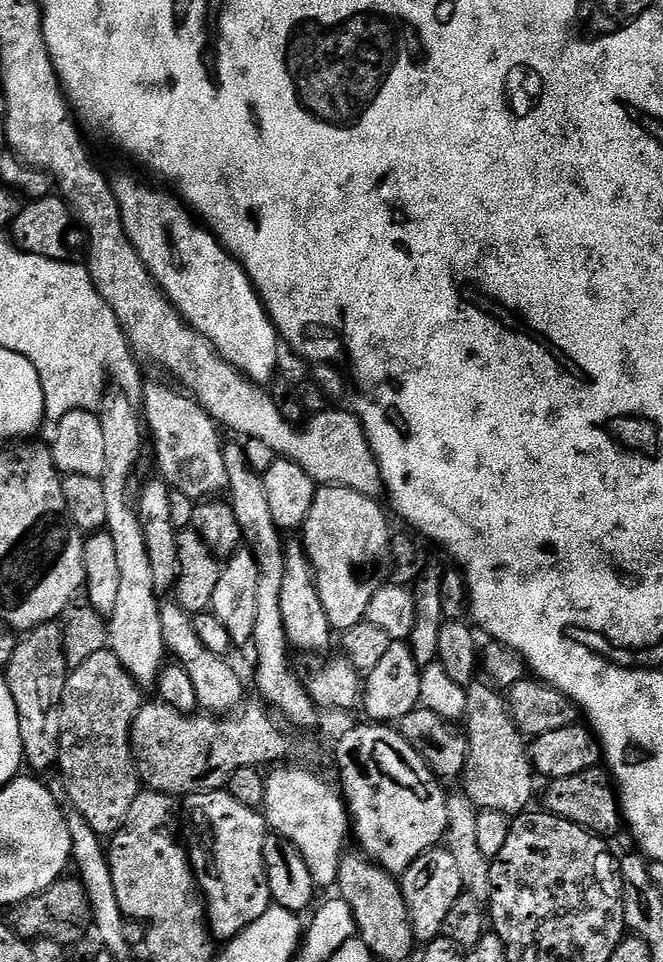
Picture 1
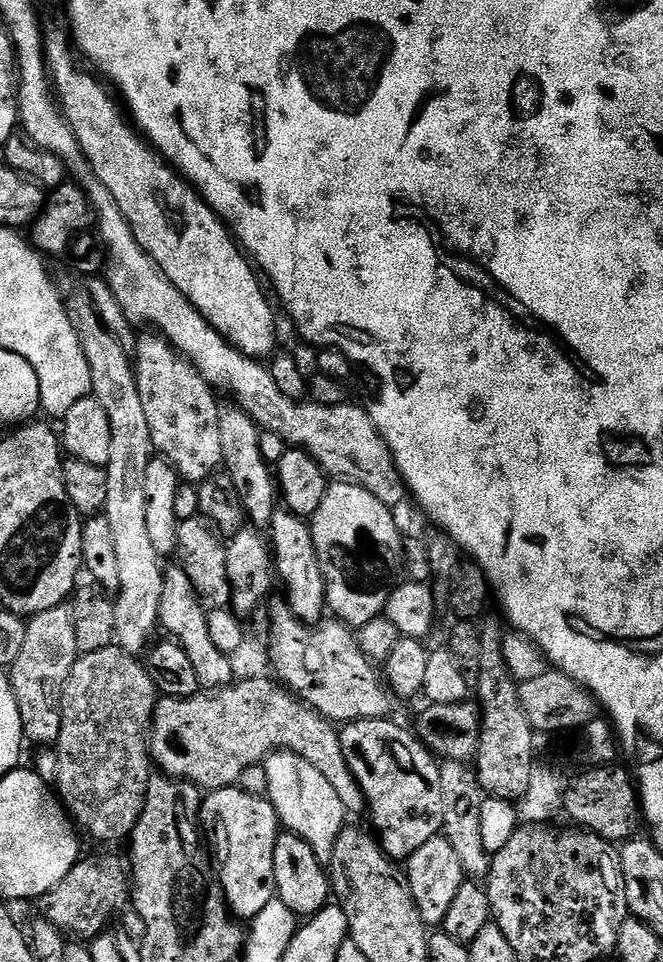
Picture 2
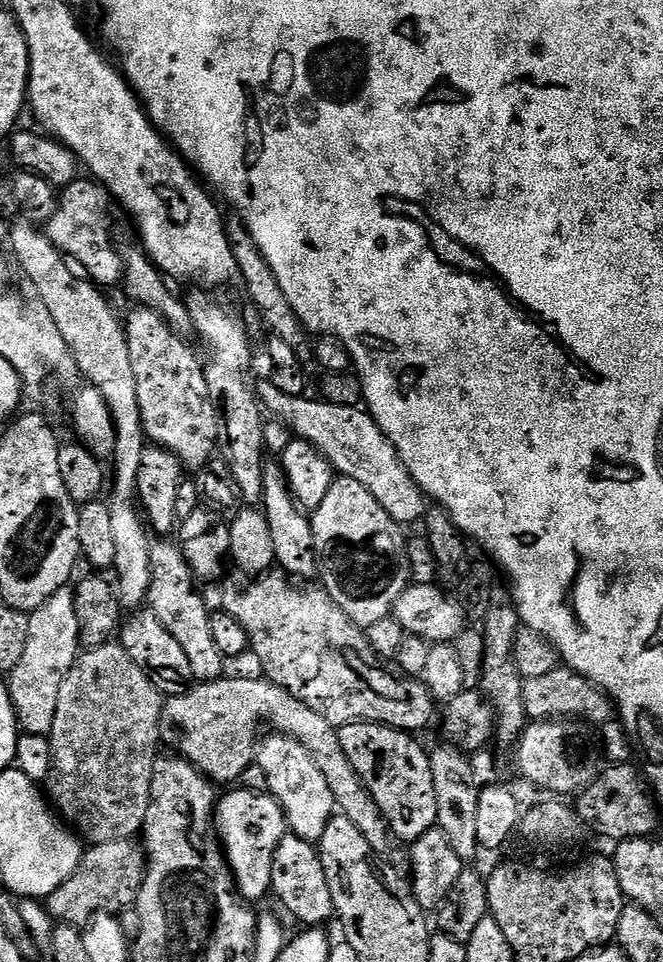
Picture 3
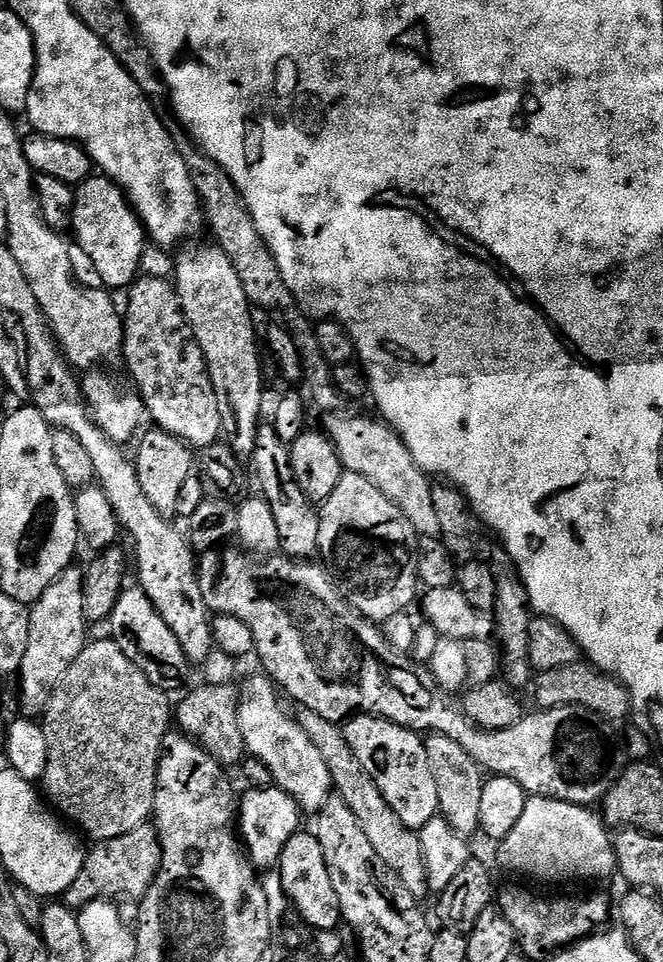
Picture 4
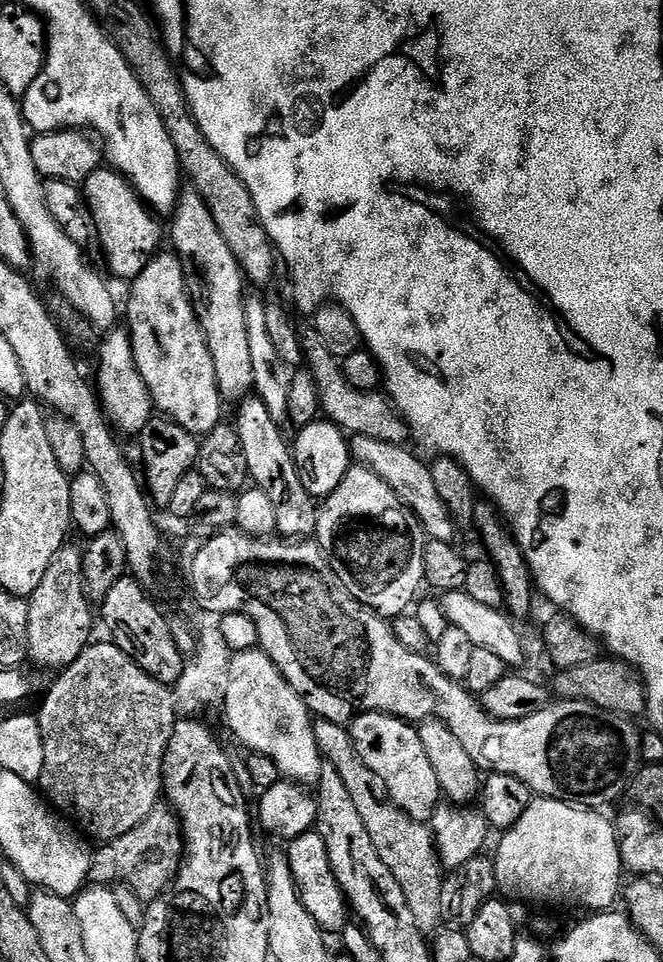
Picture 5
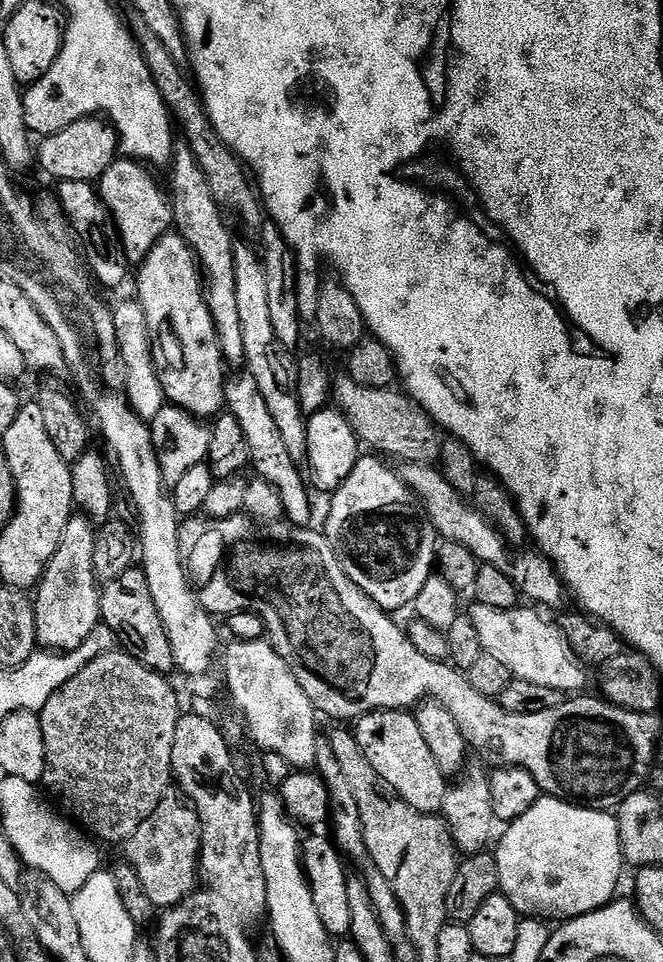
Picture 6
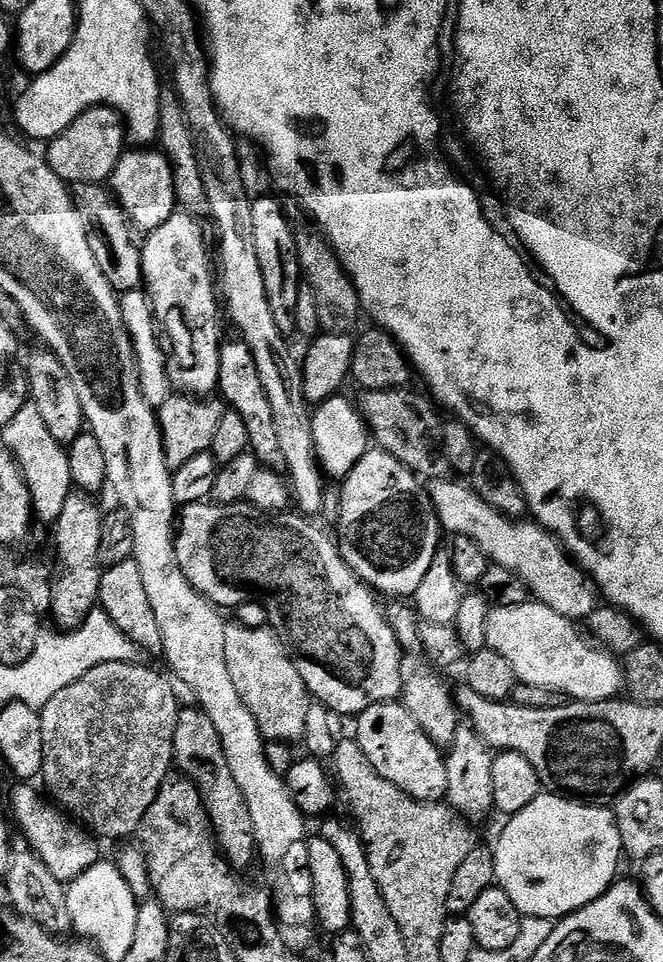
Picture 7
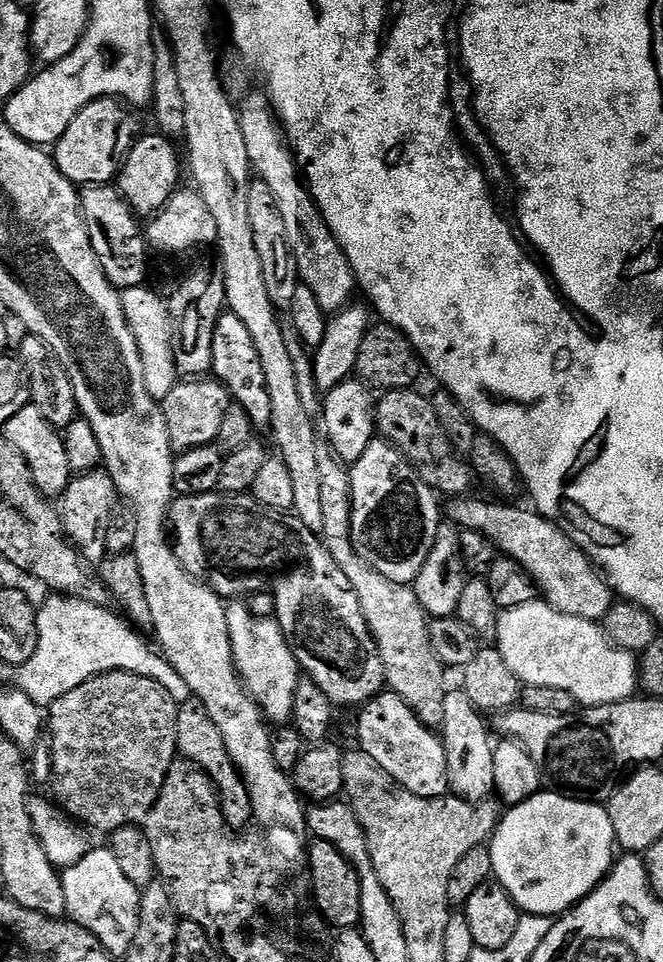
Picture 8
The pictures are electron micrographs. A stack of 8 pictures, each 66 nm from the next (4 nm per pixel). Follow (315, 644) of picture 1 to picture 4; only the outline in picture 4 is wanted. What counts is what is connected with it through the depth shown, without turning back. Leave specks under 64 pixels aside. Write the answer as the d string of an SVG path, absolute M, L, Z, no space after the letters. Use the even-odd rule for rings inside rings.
M261 423L256 439L256 449L250 461L250 472L254 484L260 487L259 495L274 510L274 523L278 526L280 552L293 560L311 561L319 553L318 530L320 529L320 513L317 505L311 504L302 494L302 486L298 486L298 478L294 478L294 466L290 466L289 445L278 438L271 423Z

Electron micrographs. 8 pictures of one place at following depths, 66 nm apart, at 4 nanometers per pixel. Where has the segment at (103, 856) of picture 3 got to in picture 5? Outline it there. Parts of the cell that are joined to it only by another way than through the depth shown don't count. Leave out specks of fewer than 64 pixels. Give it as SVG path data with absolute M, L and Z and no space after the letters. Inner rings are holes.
M157 806L130 834L101 843L95 849L90 866L89 881L96 886L115 886L121 882L138 894L138 898L151 902L167 892L176 879L182 859L182 829L180 817L168 806Z

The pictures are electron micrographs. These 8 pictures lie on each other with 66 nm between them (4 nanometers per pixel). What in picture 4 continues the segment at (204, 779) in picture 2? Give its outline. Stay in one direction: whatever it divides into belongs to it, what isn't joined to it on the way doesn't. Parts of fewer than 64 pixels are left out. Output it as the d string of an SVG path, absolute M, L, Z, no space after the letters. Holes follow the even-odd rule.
M208 684L205 688L196 688L185 698L174 712L174 720L179 731L192 737L202 745L218 763L231 766L239 765L245 759L246 749L242 738L242 726L238 714L242 700L228 684ZM300 708L298 719L302 730L306 730L310 742L318 746L318 754L322 754L330 770L335 795L344 800L346 806L350 806L350 810L354 810L354 818L358 818L358 826L362 826L366 838L370 838L370 843L374 846L374 851L378 853L378 858L382 858L382 862L386 862L386 866L390 866L390 870L394 870L394 874L402 878L410 894L418 898L427 897L429 890L426 862L422 858L419 835L413 829L407 828L402 818L394 814L394 810L390 810L390 802L382 798L382 790L378 790L374 778L370 778L370 774L362 770L362 762L354 758L354 750L350 750L350 742L346 742L343 727L322 718L322 714L314 714L314 710L309 708Z

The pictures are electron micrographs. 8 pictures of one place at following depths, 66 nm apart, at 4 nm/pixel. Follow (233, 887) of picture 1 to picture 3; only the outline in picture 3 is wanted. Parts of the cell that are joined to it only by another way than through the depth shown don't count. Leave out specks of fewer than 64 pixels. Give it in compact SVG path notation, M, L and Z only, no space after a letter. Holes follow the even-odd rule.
M243 786L228 791L232 790L217 799L214 832L222 841L222 851L228 861L237 893L245 901L257 902L272 891L274 850L278 850L278 842L282 842L289 831L288 819L284 816L282 805L268 792L251 792Z

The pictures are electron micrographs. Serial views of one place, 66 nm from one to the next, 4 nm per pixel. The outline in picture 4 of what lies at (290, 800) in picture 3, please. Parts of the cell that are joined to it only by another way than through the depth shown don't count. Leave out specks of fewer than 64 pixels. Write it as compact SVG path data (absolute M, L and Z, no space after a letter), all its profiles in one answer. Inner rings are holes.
M257 674L245 682L238 714L244 746L249 757L270 766L273 785L296 799L301 813L317 814L334 792L330 770L322 754L318 754L318 746L314 746L306 730L302 730L299 719L293 713L291 716L280 705L280 700L281 693L267 676Z

